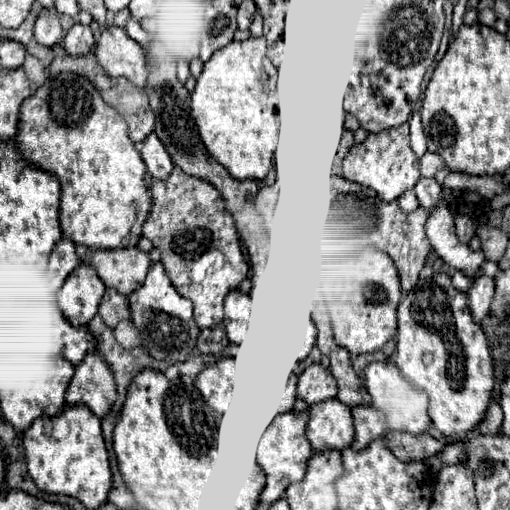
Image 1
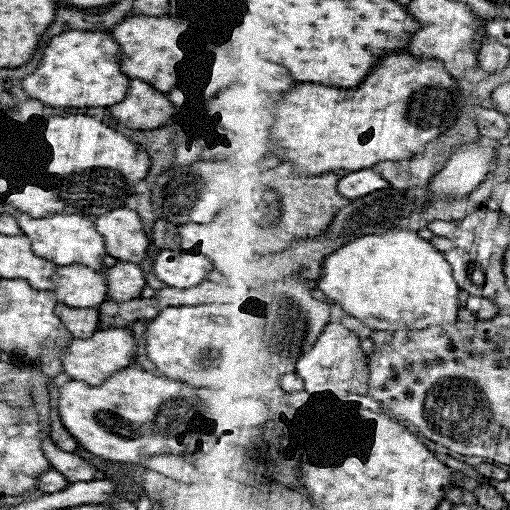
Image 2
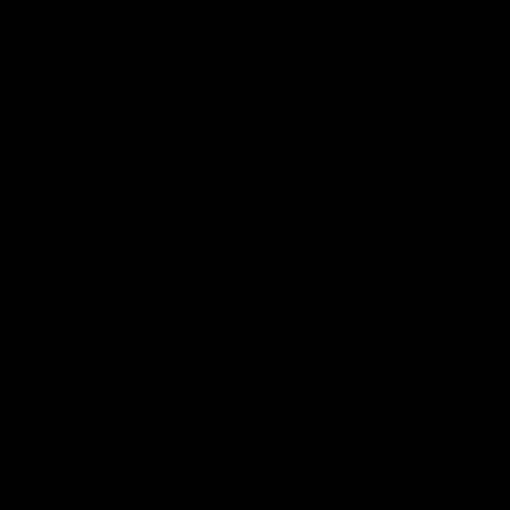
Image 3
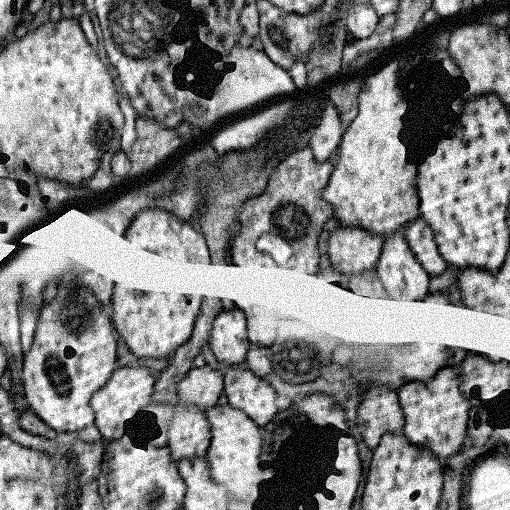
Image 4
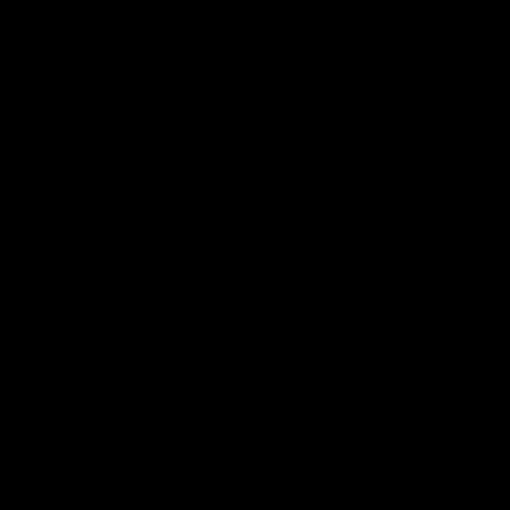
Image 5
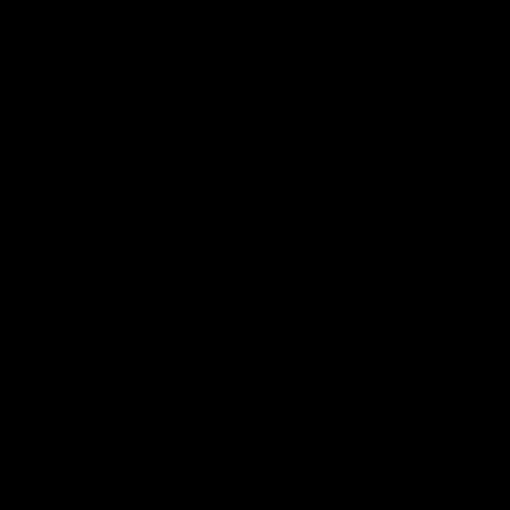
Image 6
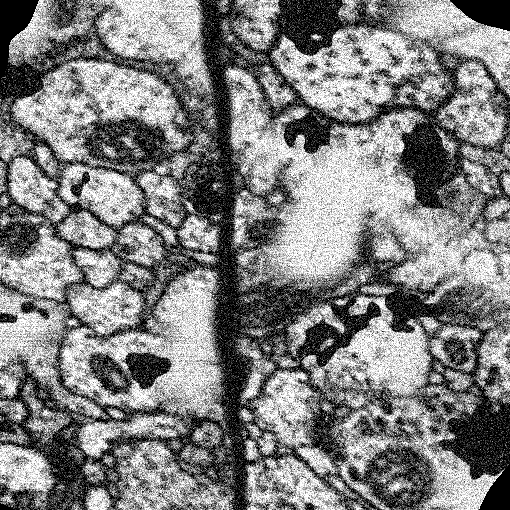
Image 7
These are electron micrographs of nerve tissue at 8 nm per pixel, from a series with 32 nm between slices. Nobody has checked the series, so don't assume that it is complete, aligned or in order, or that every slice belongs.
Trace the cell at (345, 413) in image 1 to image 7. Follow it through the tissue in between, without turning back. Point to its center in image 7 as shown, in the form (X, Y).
(81, 228)

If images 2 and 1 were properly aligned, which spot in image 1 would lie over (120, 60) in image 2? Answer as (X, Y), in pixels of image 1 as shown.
(50, 418)

